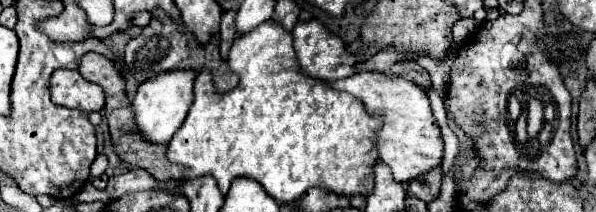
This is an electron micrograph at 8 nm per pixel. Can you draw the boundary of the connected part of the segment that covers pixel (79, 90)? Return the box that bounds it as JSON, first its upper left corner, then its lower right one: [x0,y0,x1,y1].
[49,69,105,111]

